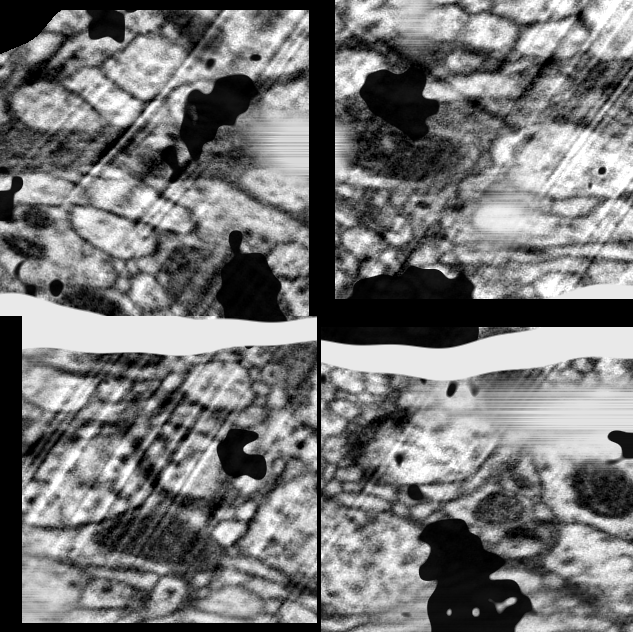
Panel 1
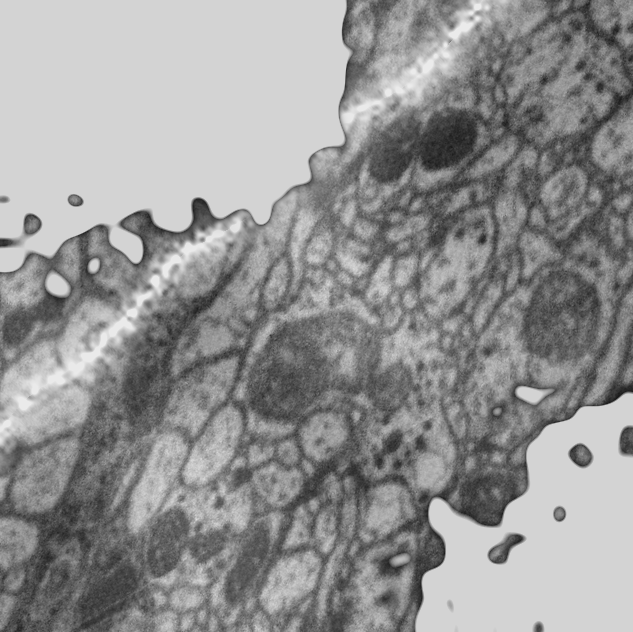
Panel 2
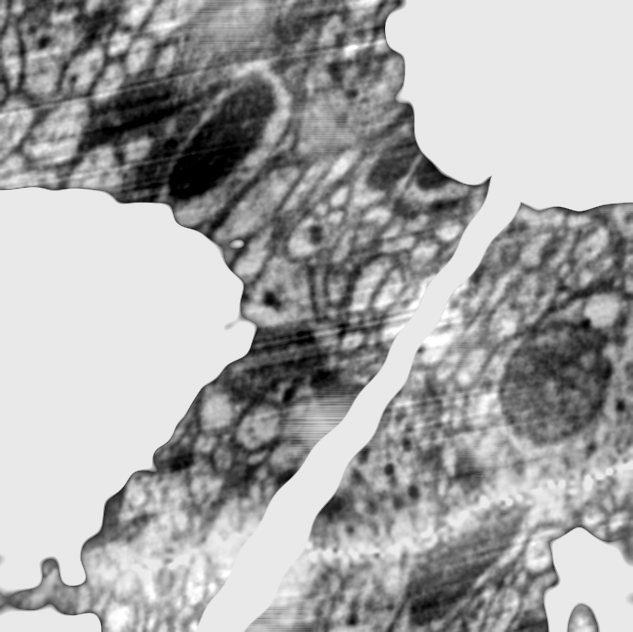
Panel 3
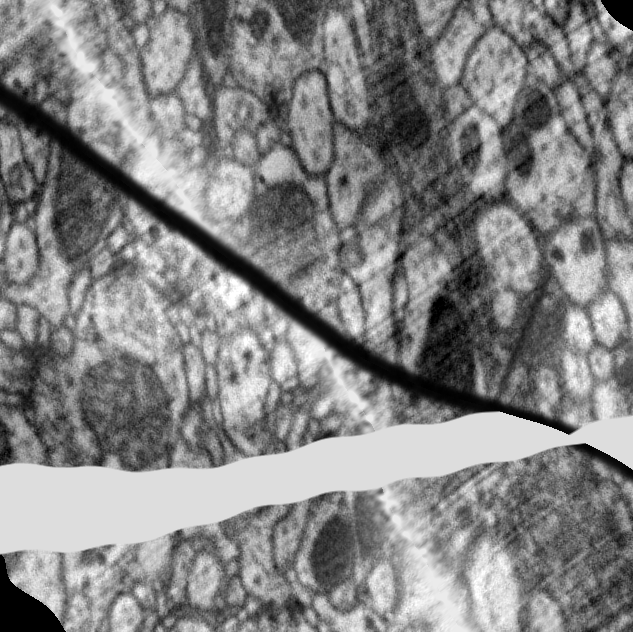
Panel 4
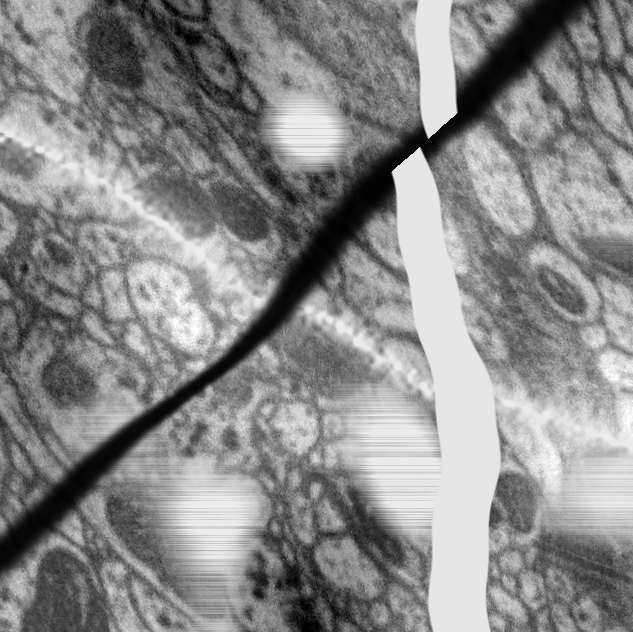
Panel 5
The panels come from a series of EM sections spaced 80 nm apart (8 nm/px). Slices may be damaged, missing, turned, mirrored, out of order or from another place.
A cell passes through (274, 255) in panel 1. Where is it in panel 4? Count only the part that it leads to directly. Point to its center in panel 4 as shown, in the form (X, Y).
(349, 306)

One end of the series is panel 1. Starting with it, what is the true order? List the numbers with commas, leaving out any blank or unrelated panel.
1, 5, 2, 4, 3

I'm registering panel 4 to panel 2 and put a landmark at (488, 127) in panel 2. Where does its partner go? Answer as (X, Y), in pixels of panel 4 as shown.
(304, 583)

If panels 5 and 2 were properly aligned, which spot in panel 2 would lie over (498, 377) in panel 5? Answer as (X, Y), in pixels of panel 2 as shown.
(180, 403)

